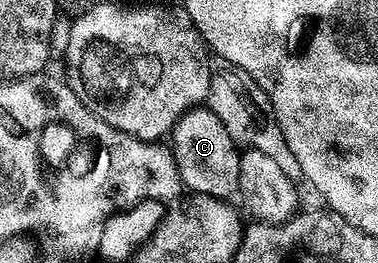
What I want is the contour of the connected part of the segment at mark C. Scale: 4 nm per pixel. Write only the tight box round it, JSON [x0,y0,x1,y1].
[169,108,241,200]

